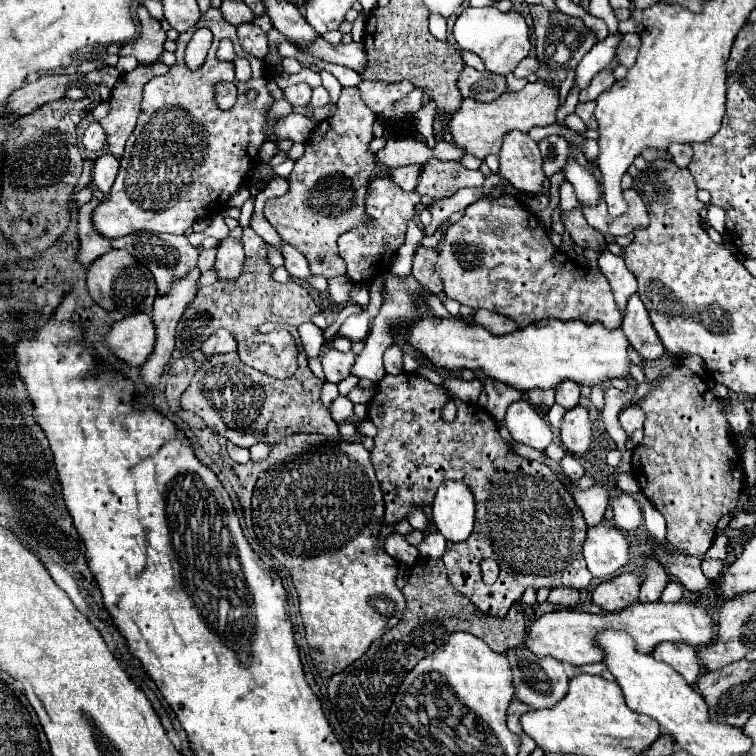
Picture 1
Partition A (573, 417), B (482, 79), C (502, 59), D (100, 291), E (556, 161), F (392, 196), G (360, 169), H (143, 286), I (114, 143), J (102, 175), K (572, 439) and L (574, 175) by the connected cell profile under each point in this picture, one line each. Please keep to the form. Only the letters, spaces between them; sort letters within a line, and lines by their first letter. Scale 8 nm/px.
A K
B
C
D H
E
F
G
I
J
L

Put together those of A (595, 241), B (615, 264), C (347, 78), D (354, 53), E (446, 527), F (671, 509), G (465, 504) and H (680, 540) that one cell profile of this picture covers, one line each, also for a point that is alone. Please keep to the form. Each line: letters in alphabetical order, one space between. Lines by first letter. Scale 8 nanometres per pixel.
A
B
C
D
E G
F H

